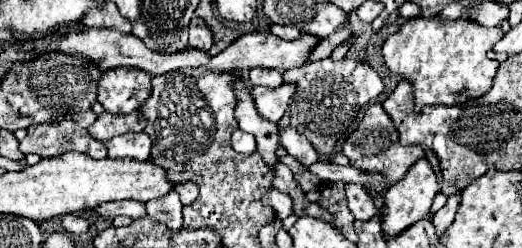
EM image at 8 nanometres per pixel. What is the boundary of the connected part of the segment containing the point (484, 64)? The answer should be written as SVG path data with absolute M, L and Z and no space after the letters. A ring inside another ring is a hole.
M415 17L385 39L381 53L393 73L413 83L415 109L421 111L423 105L461 105L483 97L491 89L497 71L497 61L489 59L487 51L501 37L501 27L489 29L471 19L443 21L441 17Z

